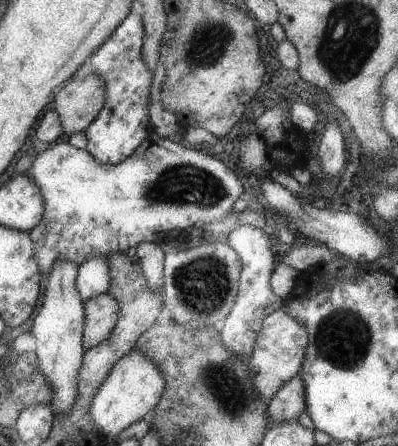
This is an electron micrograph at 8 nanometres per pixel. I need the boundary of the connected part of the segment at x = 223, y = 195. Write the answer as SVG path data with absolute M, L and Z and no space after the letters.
M153 129L148 135L148 138L126 160L123 160L117 165L100 164L86 149L77 149L73 145L70 145L69 142L58 142L52 148L42 146L36 148L36 151L37 157L33 162L32 168L26 174L39 186L40 192L45 200L45 211L40 224L28 233L33 240L35 257L42 274L49 272L56 259L71 260L80 266L92 257L109 255L115 252L126 252L129 248L135 249L140 242L156 242L156 244L159 244L164 239L180 241L193 228L202 228L204 224L210 224L210 222L218 221L221 223L233 211L234 203L239 198L244 197L240 178L224 163L208 154L203 154L200 150L194 149L194 147L185 146L184 143L175 143L170 139L160 138Z

